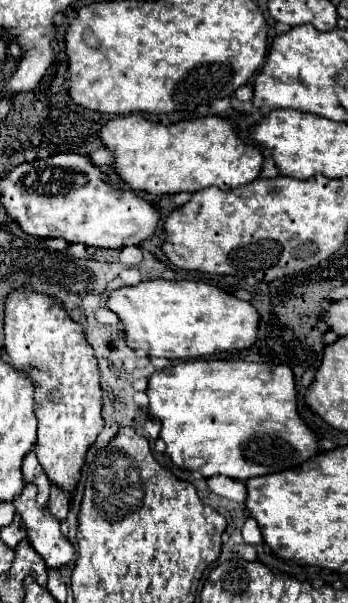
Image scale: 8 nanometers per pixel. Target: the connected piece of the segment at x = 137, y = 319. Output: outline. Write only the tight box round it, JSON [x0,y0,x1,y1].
[106,280,260,360]

